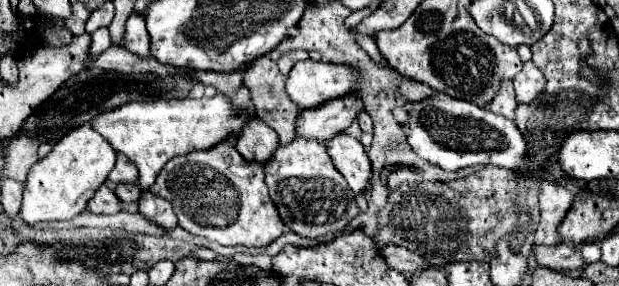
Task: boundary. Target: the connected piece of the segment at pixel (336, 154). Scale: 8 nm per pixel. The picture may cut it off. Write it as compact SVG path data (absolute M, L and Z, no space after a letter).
M341 133L329 139L327 151L333 165L345 177L349 187L355 193L361 193L369 185L369 177L371 177L371 163L361 141L357 141L347 133Z

